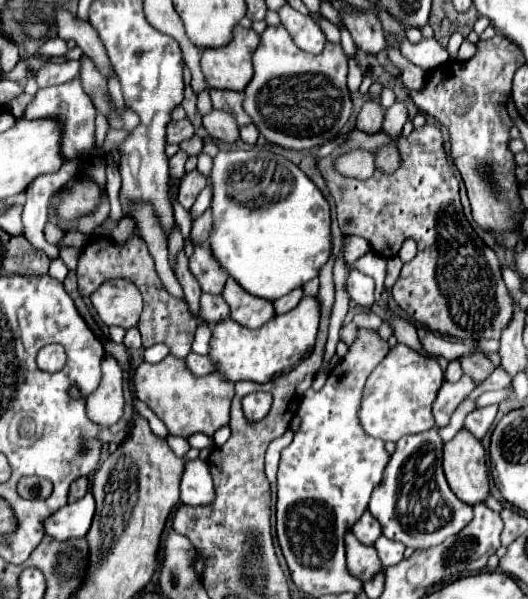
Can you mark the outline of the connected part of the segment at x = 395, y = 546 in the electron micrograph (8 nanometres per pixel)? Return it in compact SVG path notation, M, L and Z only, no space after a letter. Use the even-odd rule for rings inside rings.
M380 536L380 538L376 540L374 548L378 550L378 556L380 556L384 568L402 562L402 558L404 558L404 550L406 550L406 546L402 546L400 542L392 542L392 540L388 540L386 536Z

